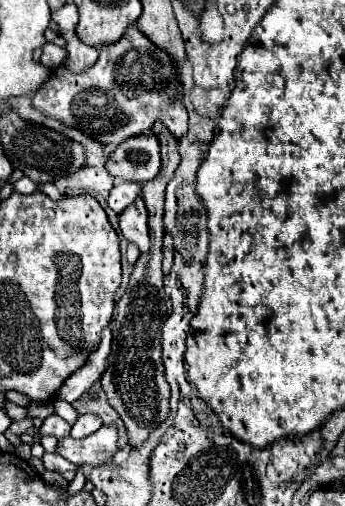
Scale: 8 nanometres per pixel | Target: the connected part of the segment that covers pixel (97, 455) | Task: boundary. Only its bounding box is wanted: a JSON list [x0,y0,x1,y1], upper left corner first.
[57,426,119,468]

